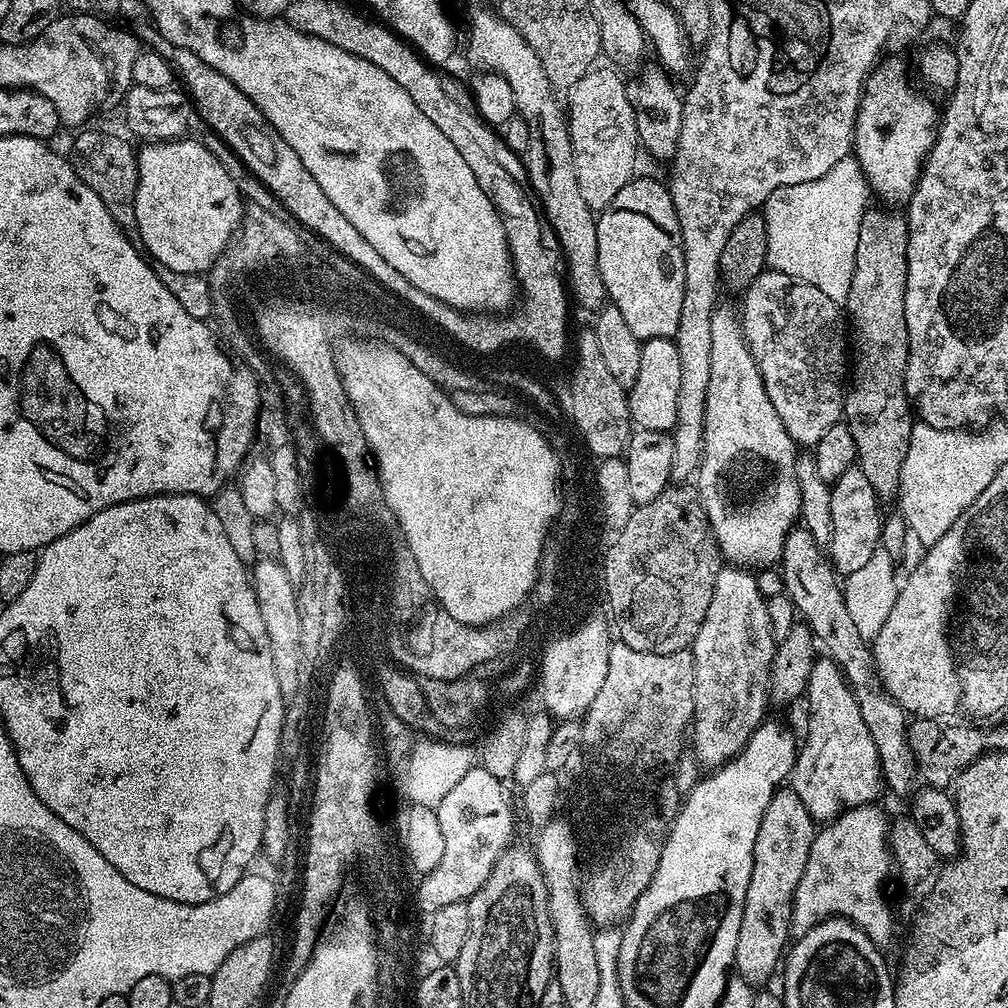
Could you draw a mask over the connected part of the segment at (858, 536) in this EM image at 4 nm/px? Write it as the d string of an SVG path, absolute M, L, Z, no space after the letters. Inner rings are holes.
M858 466L846 469L831 485L832 497L830 498L830 518L834 521L834 530L830 542L826 546L827 555L832 561L833 568L841 577L854 574L873 555L874 550L880 547L880 525L882 523L882 501L874 494L874 486L866 479L866 474Z

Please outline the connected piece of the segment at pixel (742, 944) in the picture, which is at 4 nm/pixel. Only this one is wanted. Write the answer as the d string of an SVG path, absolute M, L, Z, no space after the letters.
M784 786L772 797L766 814L762 814L762 826L754 838L754 862L750 870L750 886L746 890L746 906L742 910L742 926L738 930L735 971L750 985L764 984L772 975L777 975L786 949L792 936L792 895L798 890L798 878L806 870L806 858L810 858L810 846L814 842L818 828L812 819L810 810L802 806L802 798L793 792L791 787Z

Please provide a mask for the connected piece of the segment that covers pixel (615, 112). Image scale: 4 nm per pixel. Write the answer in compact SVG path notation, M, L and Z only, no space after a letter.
M611 66L600 67L592 67L566 92L566 96L568 96L566 119L574 154L574 170L578 174L578 190L582 190L582 198L586 198L586 206L590 206L594 210L603 210L606 206L610 206L610 202L614 202L614 194L618 194L618 190L622 190L622 186L626 186L634 179L635 172L632 171L636 168L636 152L638 153L637 111L628 97L628 88L626 83L624 84L625 77Z

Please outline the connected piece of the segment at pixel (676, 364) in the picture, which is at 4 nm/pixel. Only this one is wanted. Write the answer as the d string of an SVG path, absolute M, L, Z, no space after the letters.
M654 338L640 345L638 378L634 378L628 394L628 415L637 429L671 433L678 418L678 389L682 387L682 366L678 346L672 338Z

